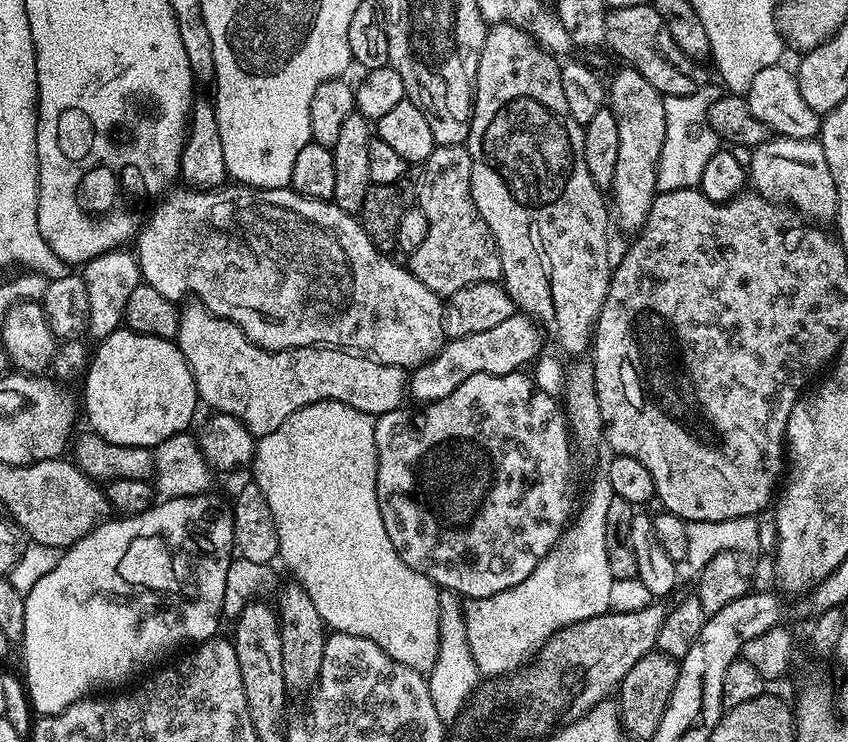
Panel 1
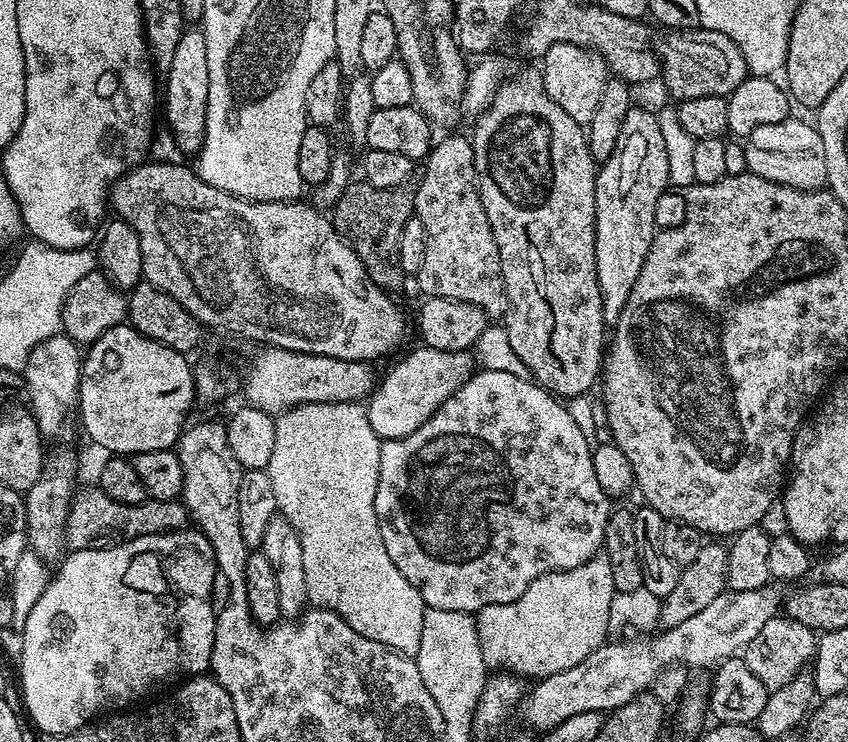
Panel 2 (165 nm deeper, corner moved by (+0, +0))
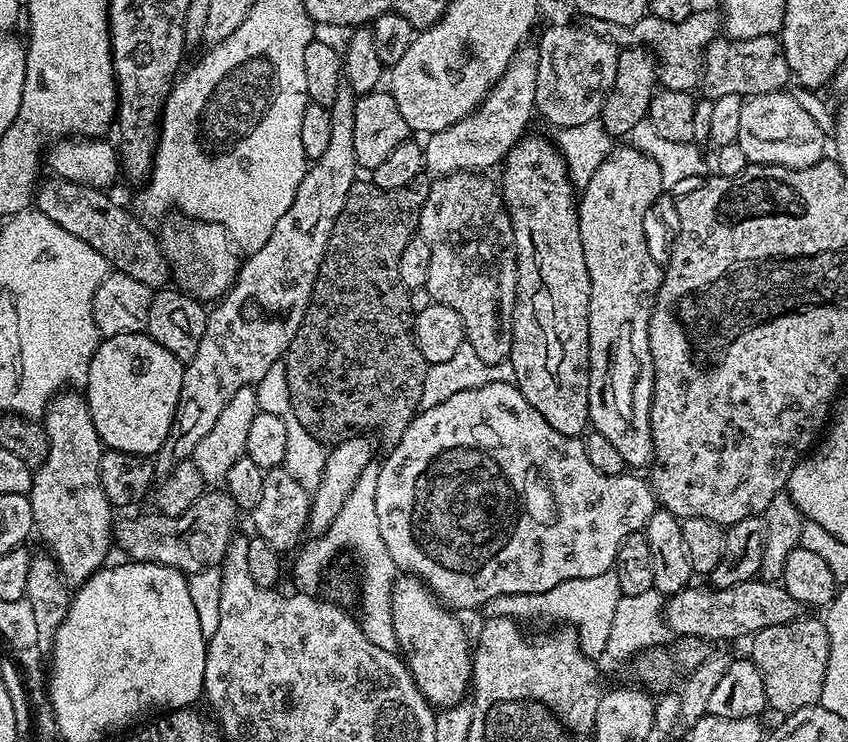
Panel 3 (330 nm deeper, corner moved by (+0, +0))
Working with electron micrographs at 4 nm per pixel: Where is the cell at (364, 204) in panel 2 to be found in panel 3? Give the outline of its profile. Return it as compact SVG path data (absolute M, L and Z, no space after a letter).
M424 174L414 178L414 182L406 182L406 186L398 186L398 190L382 190L377 184L367 179L357 179L356 183L350 186L350 194L346 194L346 206L342 206L342 214L338 214L338 222L334 222L334 230L328 239L328 248L324 251L324 257L312 287L312 303L306 310L303 322L298 326L298 334L294 334L288 351L282 357L294 418L302 422L302 430L306 430L315 440L319 440L325 446L335 446L341 440L346 440L351 436L375 434L374 432L380 432L381 438L386 442L385 445L397 444L406 426L410 426L410 422L419 409L419 399L429 364L426 358L422 358L422 350L418 350L416 345L416 335L412 329L414 307L412 308L412 300L408 297L411 296L409 289L405 288L402 282L402 274L398 274L398 262L402 259L402 250L406 250L406 242L410 242L412 237L417 235L422 206L430 194L431 185L432 180Z

